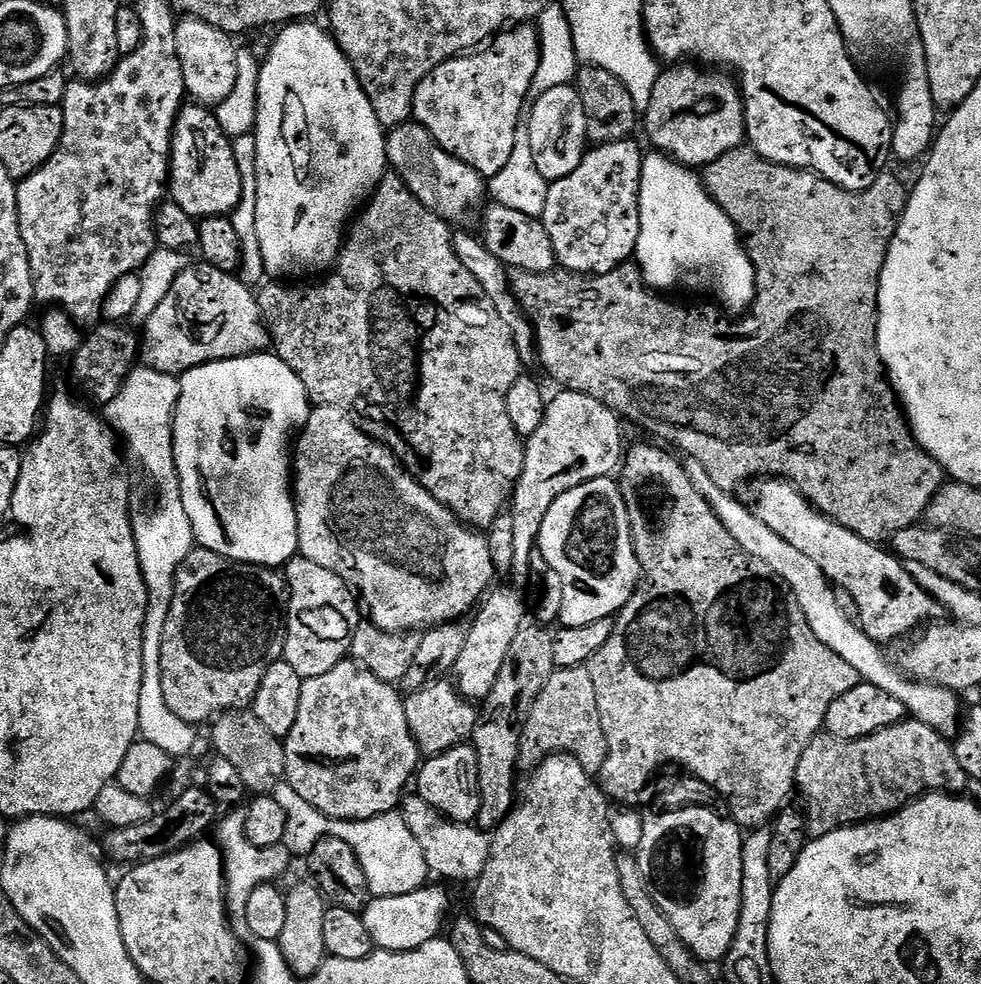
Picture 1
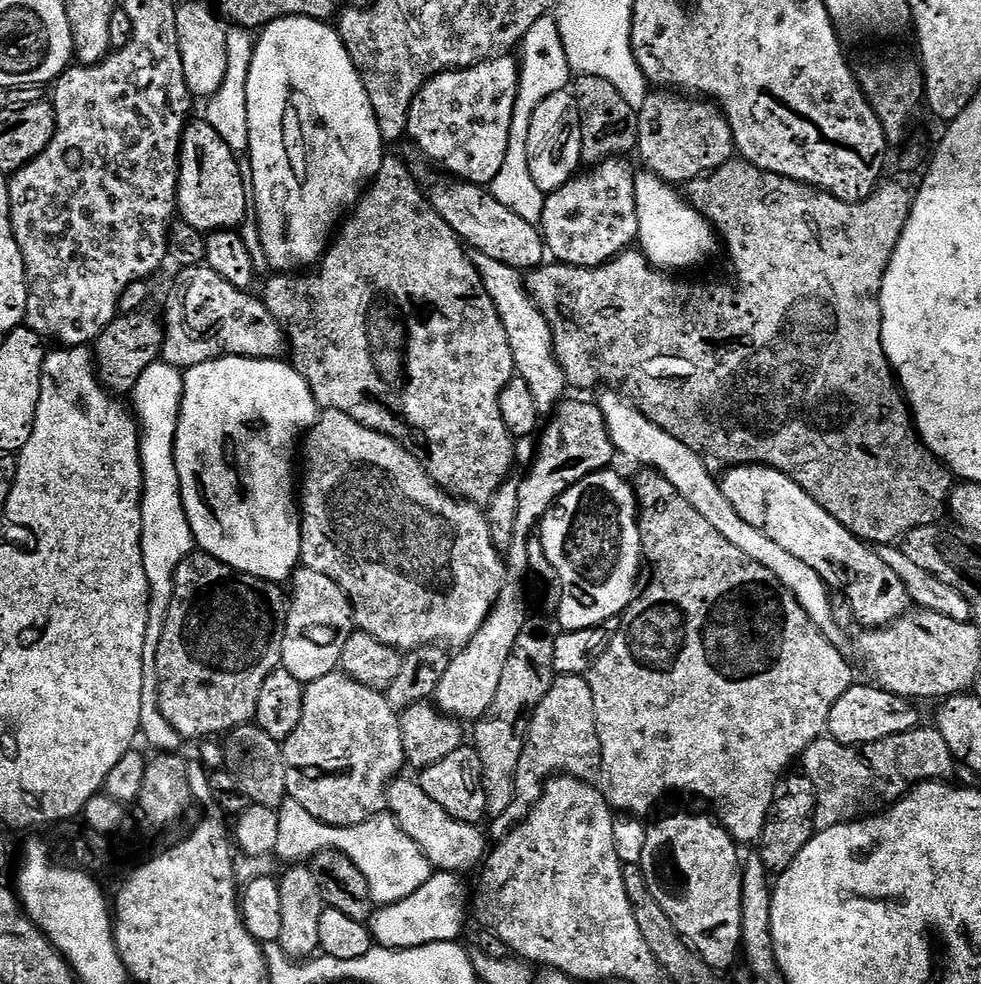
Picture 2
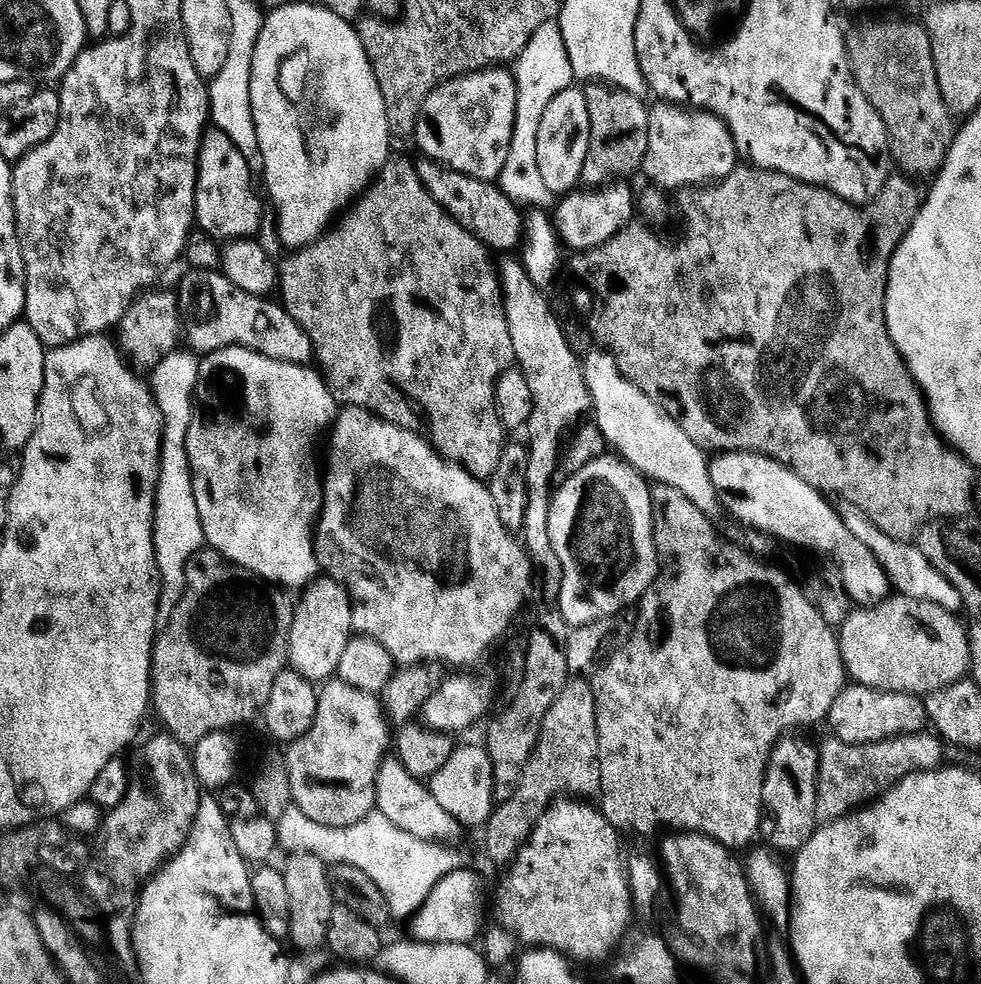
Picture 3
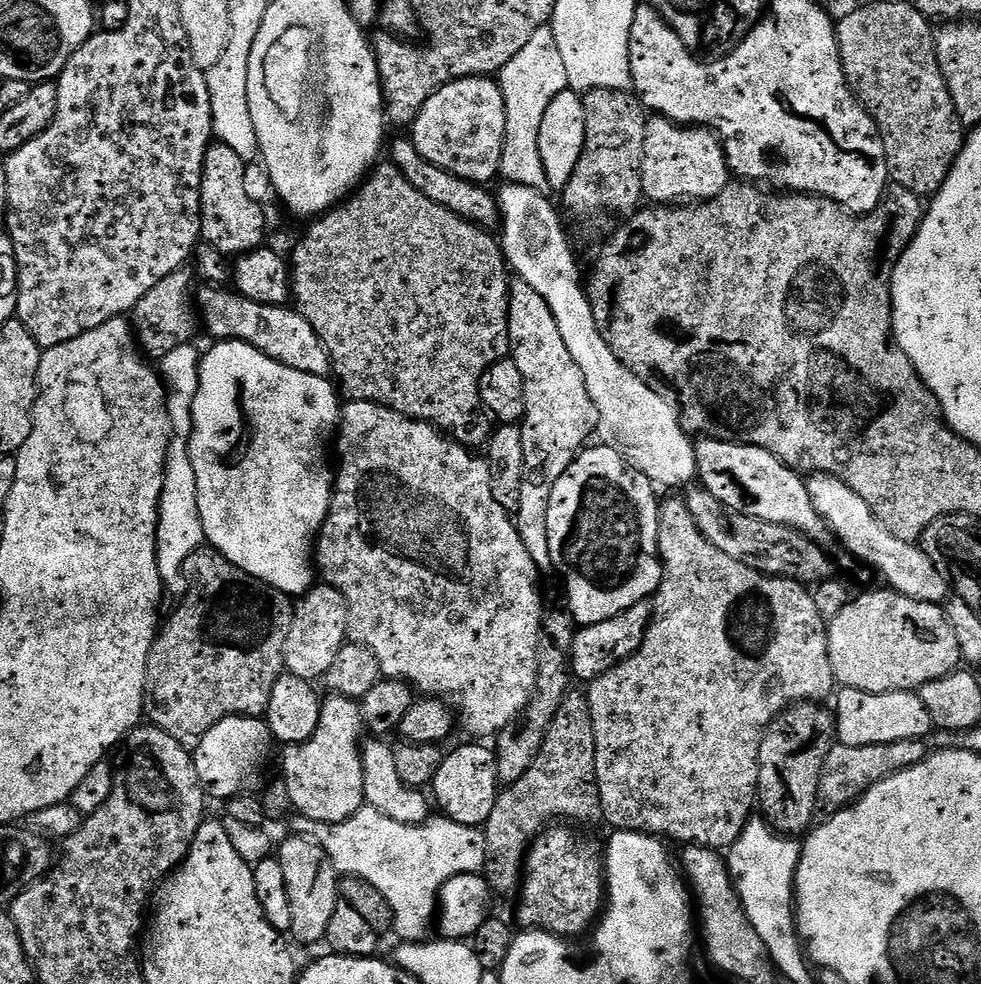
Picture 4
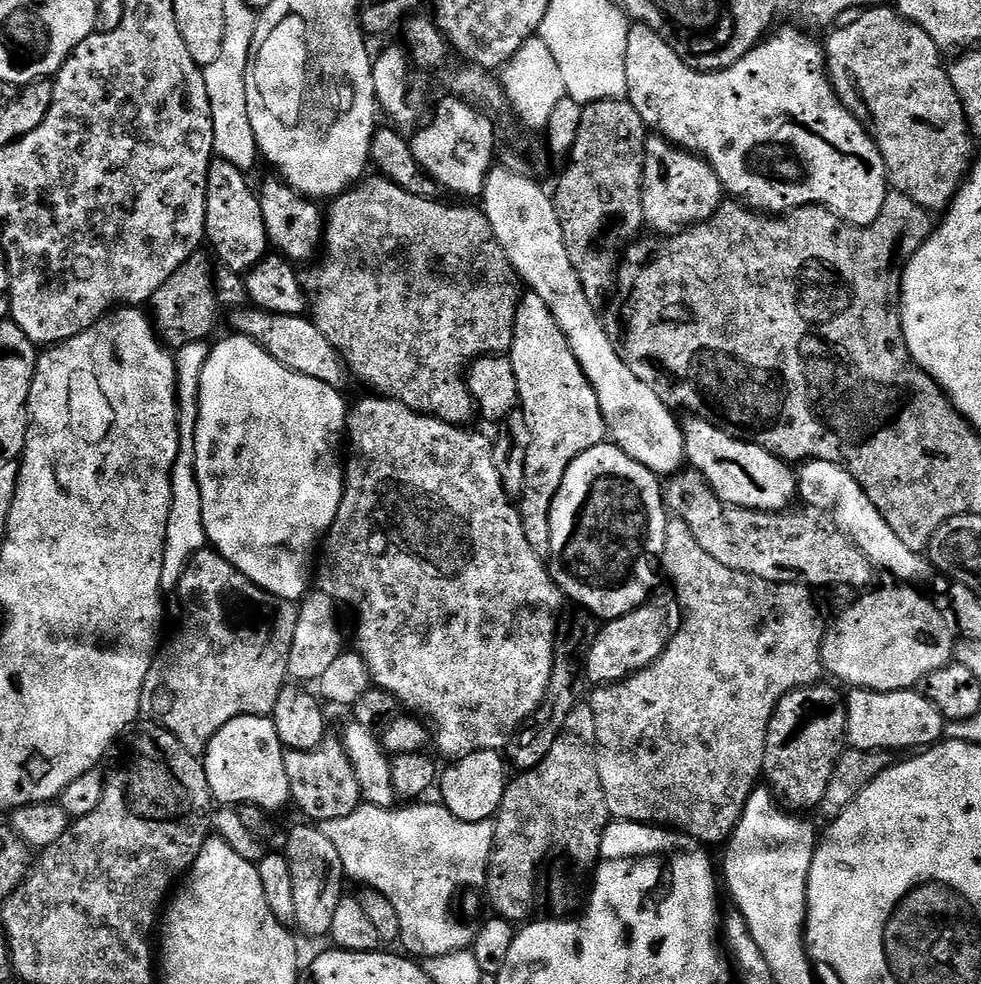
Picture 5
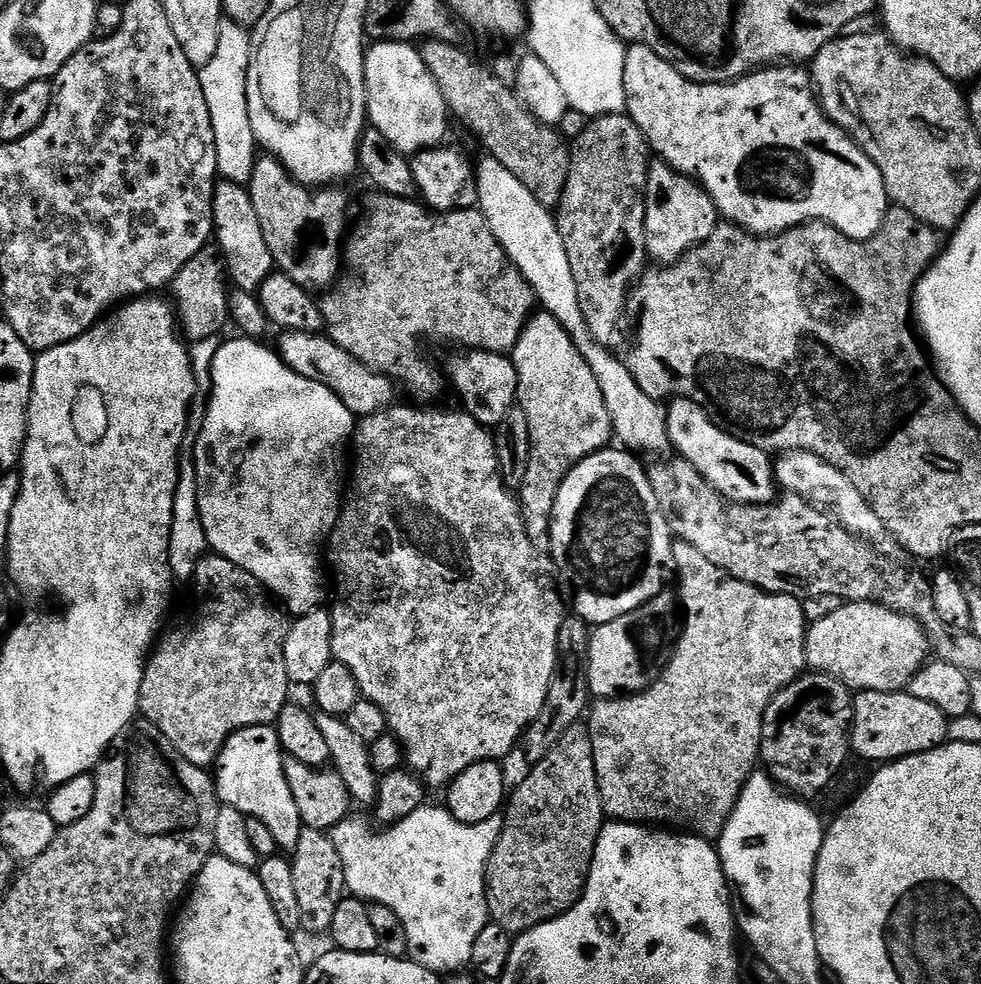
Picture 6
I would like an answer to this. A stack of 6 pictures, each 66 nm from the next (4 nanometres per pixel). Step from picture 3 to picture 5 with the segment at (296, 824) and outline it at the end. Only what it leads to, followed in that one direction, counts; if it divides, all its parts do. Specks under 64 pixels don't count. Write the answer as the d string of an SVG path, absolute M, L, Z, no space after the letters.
M362 802L352 811L350 814L346 814L346 818L334 818L333 820L323 821L319 825L320 832L330 838L330 842L334 844L334 850L338 850L338 858L342 858L342 866L344 867L344 875L349 881L357 880L357 885L373 888L378 890L386 898L390 898L390 902L394 906L394 910L398 910L398 926L400 927L400 938L398 941L399 947L409 957L421 958L425 961L433 960L439 956L445 956L451 952L463 952L471 949L472 937L474 935L473 929L467 928L462 921L456 920L456 916L452 913L452 899L455 898L456 892L463 893L465 890L477 890L483 889L486 882L486 870L488 869L488 863L490 862L490 854L492 853L492 847L494 846L494 834L496 833L496 825L492 820L483 820L482 822L462 822L458 818L454 818L454 814L450 814L450 810L446 810L444 805L439 802L433 802L433 804L424 804L428 802L412 802L407 806L400 806L404 808L395 807L392 808L379 808L373 804Z

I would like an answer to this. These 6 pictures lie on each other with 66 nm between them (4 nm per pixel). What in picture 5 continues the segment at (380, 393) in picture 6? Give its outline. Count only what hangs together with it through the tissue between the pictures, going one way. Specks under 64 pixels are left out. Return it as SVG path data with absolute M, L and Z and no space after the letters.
M245 306L235 313L232 324L237 333L247 336L255 344L261 344L263 348L273 356L282 366L286 366L291 372L302 374L306 378L318 378L318 382L326 382L330 386L343 389L346 369L340 355L330 346L326 334L318 330L311 319L304 316L283 316L273 312L264 312L255 306Z

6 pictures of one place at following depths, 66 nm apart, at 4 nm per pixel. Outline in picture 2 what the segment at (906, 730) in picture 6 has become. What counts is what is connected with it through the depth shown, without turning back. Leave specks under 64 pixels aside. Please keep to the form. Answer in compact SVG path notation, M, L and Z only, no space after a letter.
M853 683L852 687L846 690L846 694L842 694L838 702L834 702L827 730L827 735L833 740L843 744L869 744L882 738L890 738L894 734L906 734L906 730L921 727L920 712L916 709L919 707L913 701L869 684Z

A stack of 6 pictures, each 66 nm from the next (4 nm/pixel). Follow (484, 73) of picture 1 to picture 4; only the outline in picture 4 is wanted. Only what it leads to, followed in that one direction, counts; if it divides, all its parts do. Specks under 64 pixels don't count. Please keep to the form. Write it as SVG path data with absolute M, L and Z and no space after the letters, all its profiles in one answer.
M467 76L443 84L424 103L416 121L410 126L412 145L422 158L426 158L426 162L481 186L491 185L491 180L500 176L505 138L504 95L499 83L487 76Z

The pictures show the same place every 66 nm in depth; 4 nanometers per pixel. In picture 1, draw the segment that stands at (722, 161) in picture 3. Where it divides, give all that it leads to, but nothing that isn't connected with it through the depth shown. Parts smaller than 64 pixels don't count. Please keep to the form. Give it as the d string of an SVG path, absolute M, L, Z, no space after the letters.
M680 62L675 66L665 67L654 82L650 106L646 106L642 114L642 132L643 128L655 151L671 156L679 164L693 170L703 169L705 164L722 158L722 154L745 143L744 98L740 94L739 83L723 71L705 70L692 62Z

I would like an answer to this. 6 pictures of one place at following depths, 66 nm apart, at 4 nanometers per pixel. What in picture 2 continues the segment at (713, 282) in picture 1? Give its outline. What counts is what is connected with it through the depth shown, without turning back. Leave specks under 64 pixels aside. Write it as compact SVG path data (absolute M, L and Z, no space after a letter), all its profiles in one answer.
M641 171L636 178L636 205L638 206L639 249L646 259L661 270L696 268L715 248L718 236L708 219L693 208L683 195L676 192L669 181L655 172Z

